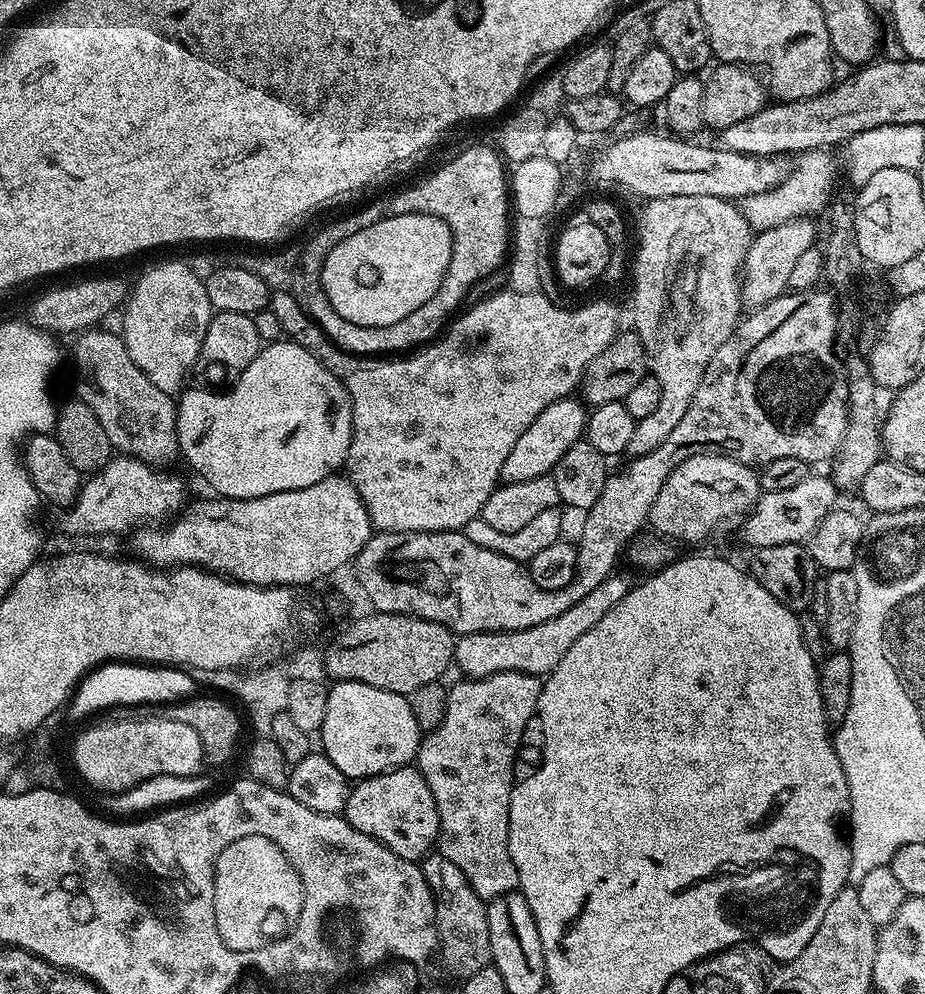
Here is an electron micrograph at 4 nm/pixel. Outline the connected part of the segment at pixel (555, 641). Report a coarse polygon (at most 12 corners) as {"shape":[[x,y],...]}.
{"shape":[[613,574],[550,622],[466,632],[452,659],[470,680],[547,677],[630,581]]}

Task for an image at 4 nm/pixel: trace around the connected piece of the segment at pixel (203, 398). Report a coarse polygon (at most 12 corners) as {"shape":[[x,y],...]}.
{"shape":[[265,343],[176,405],[180,456],[229,500],[345,467],[352,403],[310,350]]}

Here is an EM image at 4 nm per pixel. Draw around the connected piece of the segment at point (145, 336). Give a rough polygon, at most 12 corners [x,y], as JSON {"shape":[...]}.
{"shape":[[168,260],[131,285],[124,345],[179,393],[214,315],[204,280]]}

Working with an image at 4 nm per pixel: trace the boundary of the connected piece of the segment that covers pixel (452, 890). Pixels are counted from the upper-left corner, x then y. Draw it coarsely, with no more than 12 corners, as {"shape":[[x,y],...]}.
{"shape":[[429,854],[438,960],[463,978],[492,962],[488,906]]}

